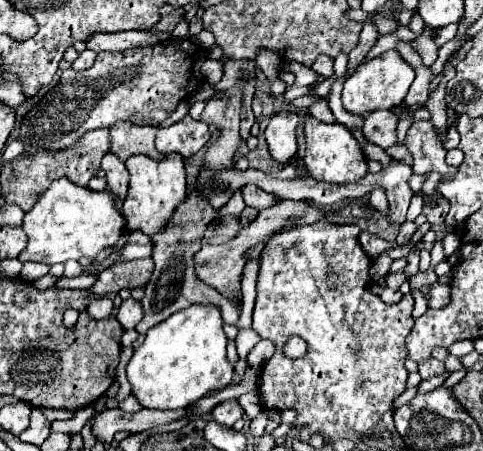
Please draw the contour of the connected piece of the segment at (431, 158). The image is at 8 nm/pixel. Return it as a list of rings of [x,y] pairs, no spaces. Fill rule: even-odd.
[[[414,122],[414,128],[408,130],[406,146],[410,154],[414,156],[414,172],[426,174],[426,172],[438,172],[442,178],[454,178],[456,166],[446,164],[446,150],[438,142],[436,132],[430,122]]]

